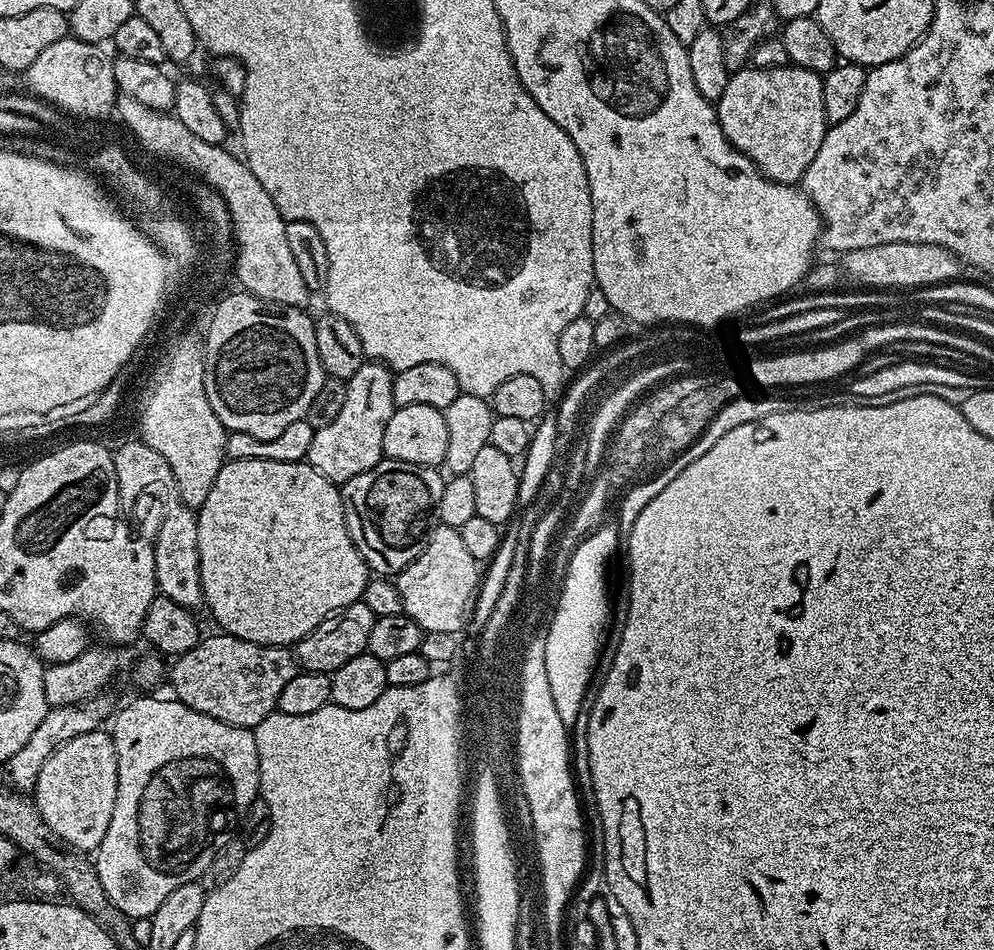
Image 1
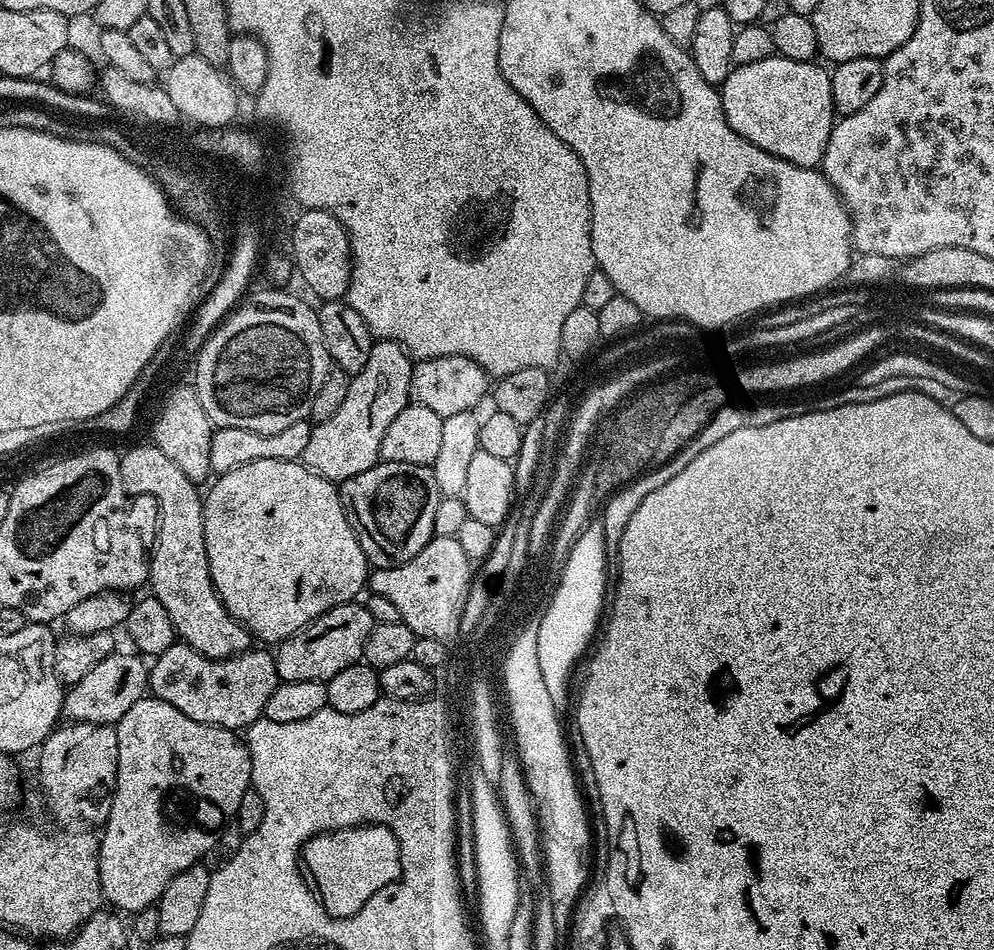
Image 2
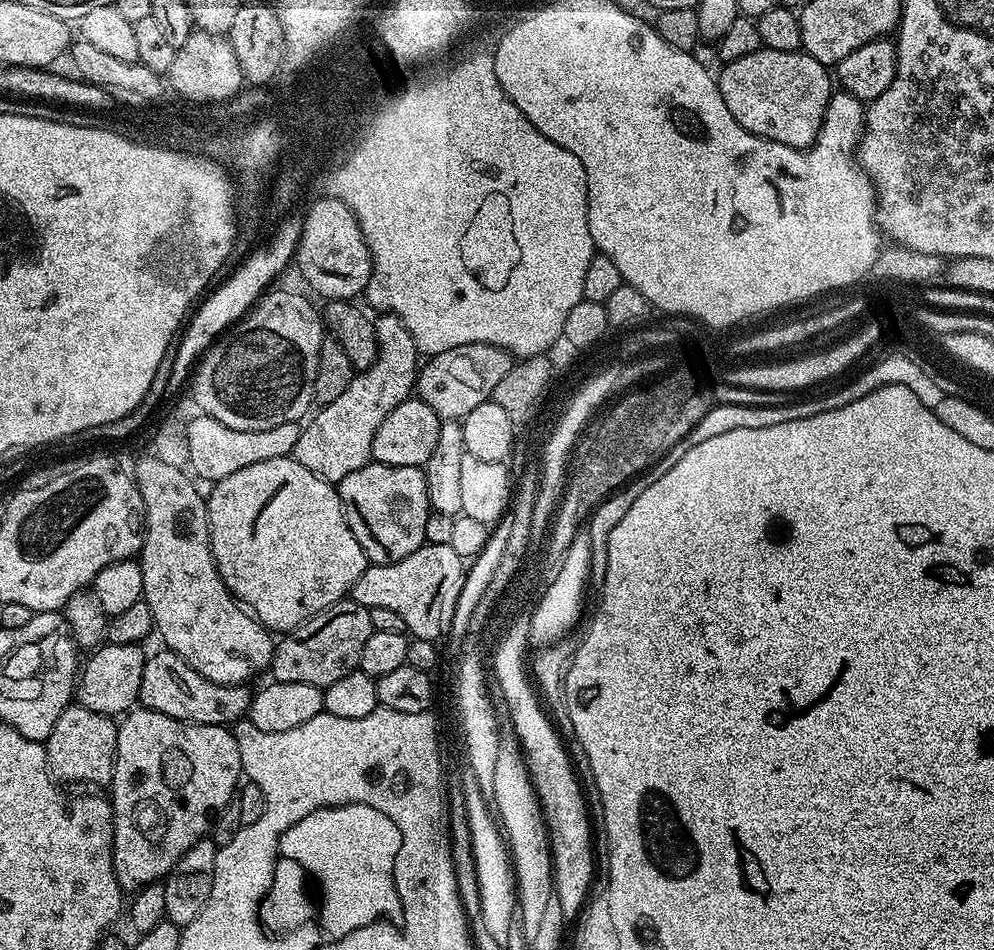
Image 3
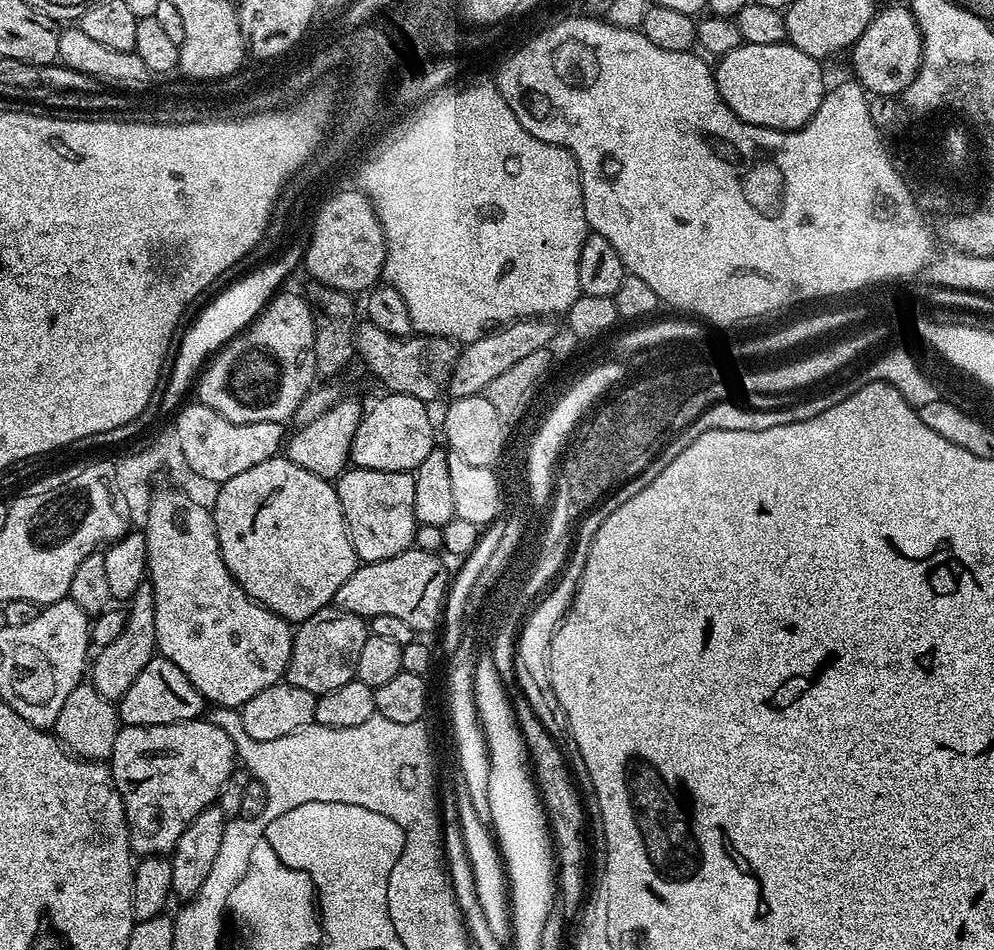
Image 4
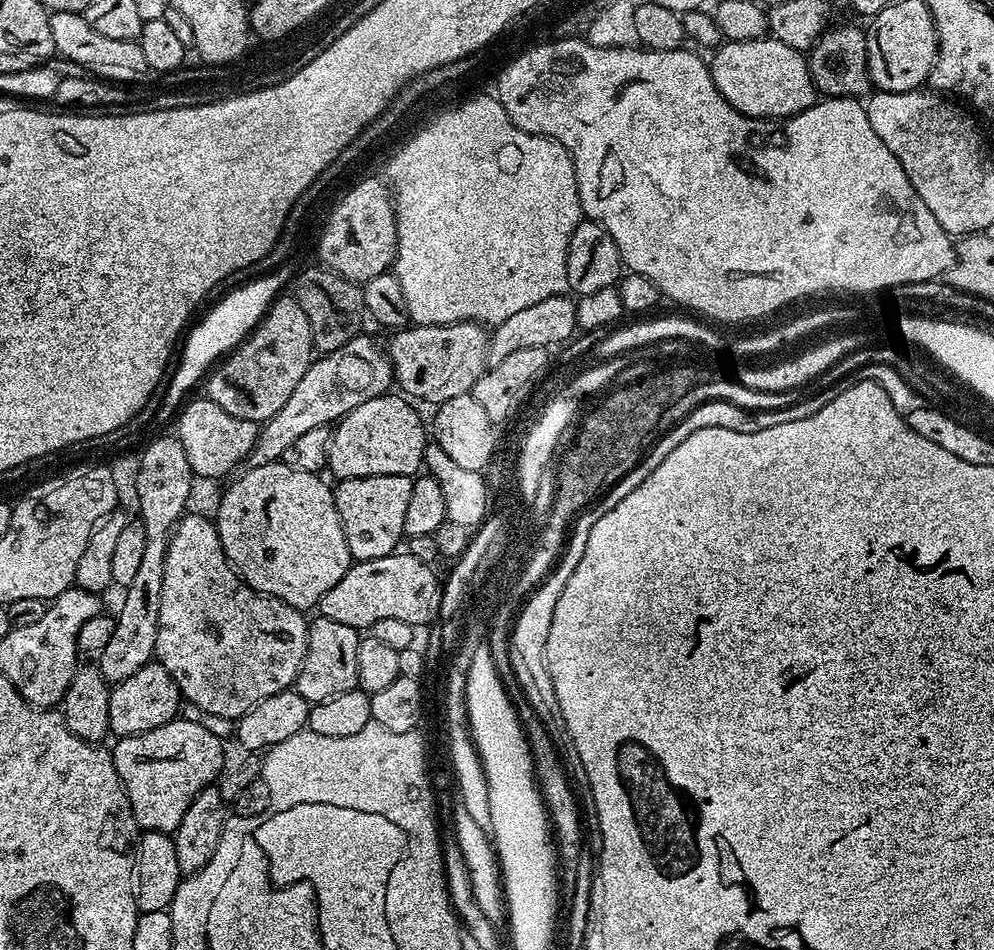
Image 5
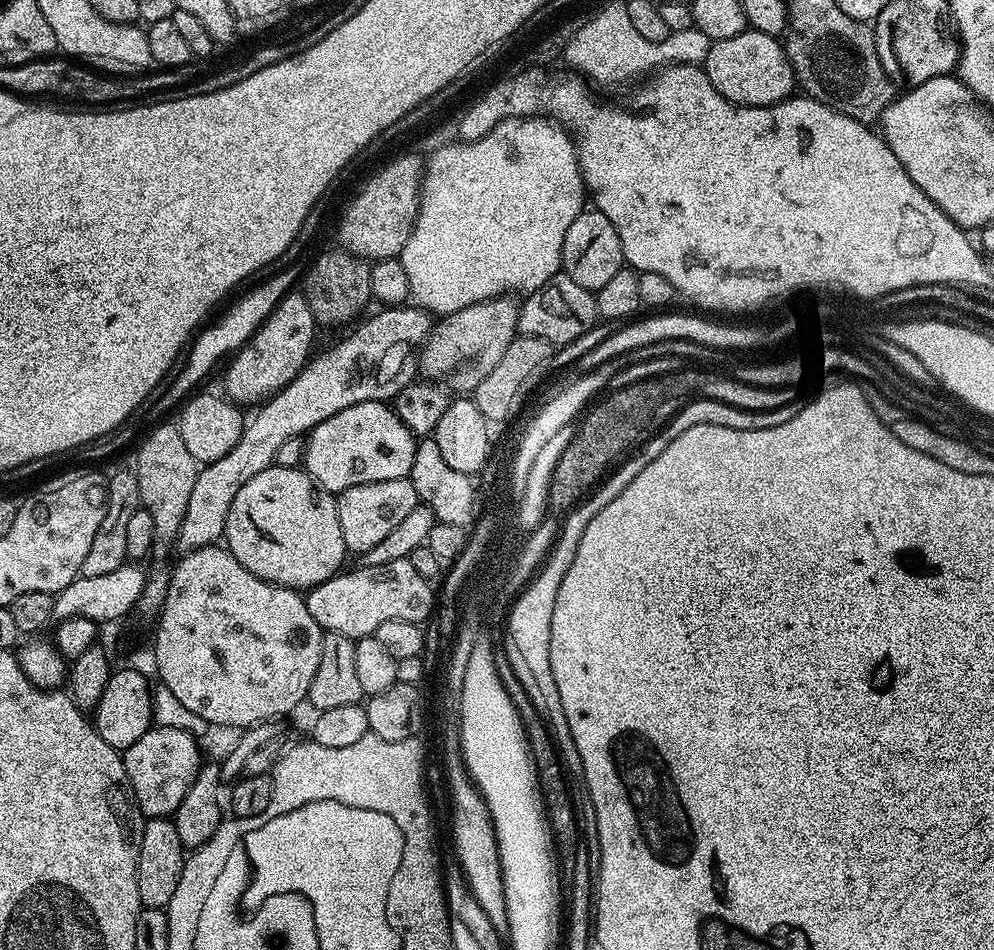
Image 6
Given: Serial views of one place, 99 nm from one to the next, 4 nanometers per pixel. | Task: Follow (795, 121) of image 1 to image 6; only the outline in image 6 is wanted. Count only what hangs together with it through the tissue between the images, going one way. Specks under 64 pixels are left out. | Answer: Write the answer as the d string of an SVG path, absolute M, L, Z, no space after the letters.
M746 30L742 34L734 34L734 38L713 42L702 67L718 94L726 97L731 104L740 104L744 108L778 104L793 95L797 87L796 75L783 43L777 37L761 32Z

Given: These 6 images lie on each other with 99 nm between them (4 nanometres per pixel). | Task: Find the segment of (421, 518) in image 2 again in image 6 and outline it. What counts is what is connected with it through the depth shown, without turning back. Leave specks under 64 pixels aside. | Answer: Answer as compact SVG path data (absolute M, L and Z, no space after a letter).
M411 479L391 480L390 482L366 482L350 486L336 496L338 526L342 526L342 542L349 553L362 554L378 546L382 538L387 538L396 527L418 506L416 491Z

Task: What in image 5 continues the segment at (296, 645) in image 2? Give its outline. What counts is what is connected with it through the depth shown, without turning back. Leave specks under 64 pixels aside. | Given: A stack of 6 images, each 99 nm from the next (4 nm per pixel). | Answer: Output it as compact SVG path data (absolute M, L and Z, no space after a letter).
M317 615L308 626L308 641L306 642L306 654L300 667L300 672L296 676L294 691L302 694L302 698L308 700L309 705L318 702L326 702L326 698L335 698L337 694L346 694L350 689L358 685L358 646L362 636L359 631L343 622L336 622L334 618L326 618Z

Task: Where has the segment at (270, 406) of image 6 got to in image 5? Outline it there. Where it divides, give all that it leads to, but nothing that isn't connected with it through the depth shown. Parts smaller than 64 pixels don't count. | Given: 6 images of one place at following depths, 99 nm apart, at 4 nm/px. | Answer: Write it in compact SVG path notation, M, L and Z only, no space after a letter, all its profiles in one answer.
M367 334L355 336L346 342L346 346L313 359L306 374L302 374L302 382L298 382L294 394L290 394L286 406L282 406L282 410L278 410L278 414L261 427L260 437L250 457L251 463L277 463L290 442L314 430L314 426L327 428L335 425L350 410L362 406L362 402L385 395L393 384L392 364L387 351L381 345L379 348Z

